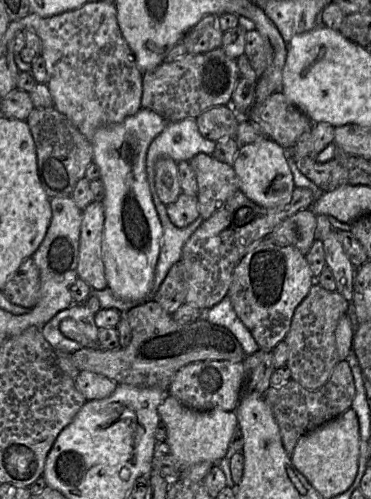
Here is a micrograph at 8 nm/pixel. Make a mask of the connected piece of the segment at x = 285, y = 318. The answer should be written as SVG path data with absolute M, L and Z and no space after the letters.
M269 238L258 242L234 269L228 294L232 306L263 351L272 352L290 329L294 311L315 283L306 257L294 246L280 246Z

